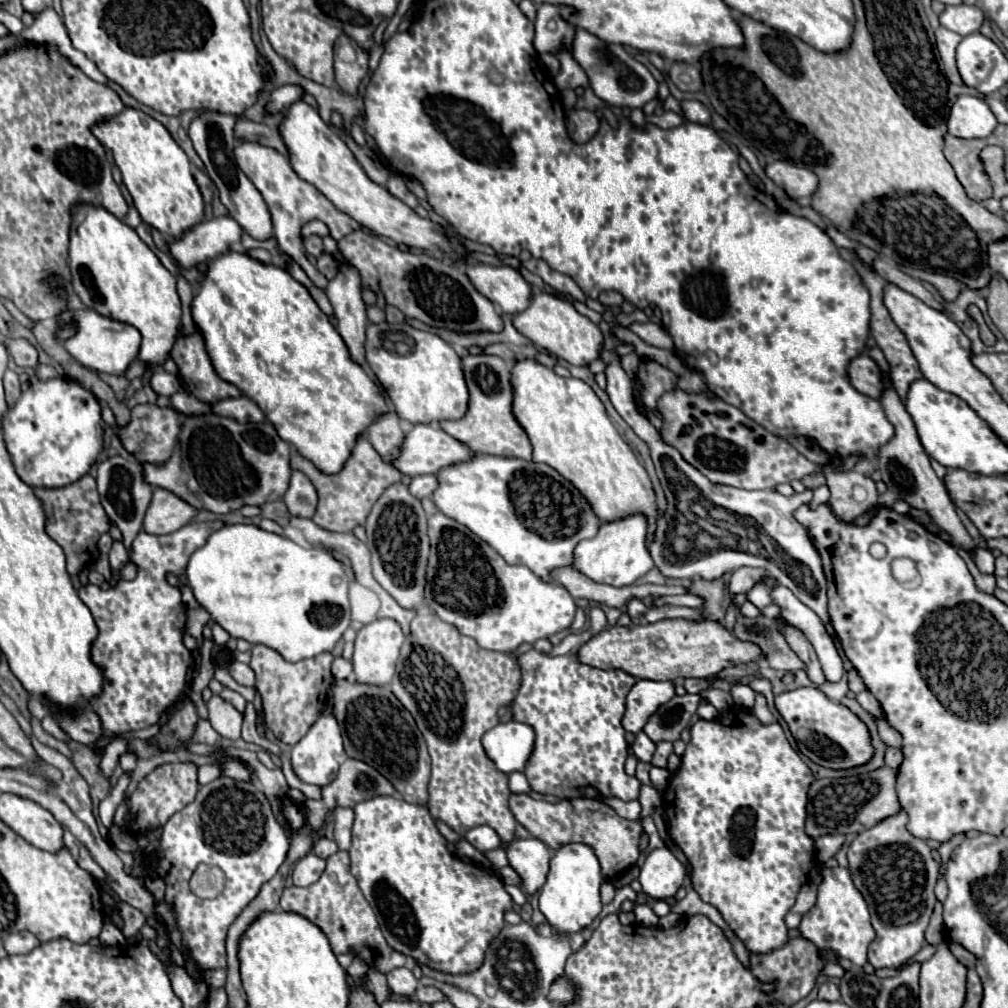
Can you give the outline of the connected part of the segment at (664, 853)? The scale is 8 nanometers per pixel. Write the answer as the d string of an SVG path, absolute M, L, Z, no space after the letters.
M653 849L639 875L639 883L643 891L653 899L669 899L677 893L677 889L685 881L685 867L683 863L667 849Z

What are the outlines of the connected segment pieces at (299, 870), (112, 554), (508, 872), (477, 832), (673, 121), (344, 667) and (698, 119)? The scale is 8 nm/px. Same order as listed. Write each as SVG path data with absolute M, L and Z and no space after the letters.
M309 853L307 857L303 857L303 859L297 861L297 865L293 869L293 875L291 875L293 877L293 883L297 887L313 885L321 877L323 869L325 869L325 859Z
M113 541L113 547L111 547L111 551L109 551L109 561L111 561L111 571L113 571L113 577L115 577L115 579L119 579L115 571L117 571L121 565L125 565L127 559L129 559L129 555L127 555L127 549L125 549L123 541Z
M511 866L504 867L499 871L499 876L506 885L516 885L520 887L521 879Z
M485 825L467 831L467 833L465 833L465 839L467 839L473 847L477 847L479 851L483 851L483 853L501 847L501 837L499 837L491 827L485 827Z
M665 111L663 115L651 115L651 117L647 117L647 121L649 123L655 123L657 127L661 127L661 129L673 129L673 127L679 127L681 123L683 123L683 119L681 119L681 115L677 115L677 113L673 113L673 111Z
M342 656L334 659L331 671L335 680L340 679L341 674L348 674L348 670L353 670L352 663Z
M681 101L681 111L687 121L691 123L701 123L701 125L711 125L711 113L709 109L699 103L699 101Z

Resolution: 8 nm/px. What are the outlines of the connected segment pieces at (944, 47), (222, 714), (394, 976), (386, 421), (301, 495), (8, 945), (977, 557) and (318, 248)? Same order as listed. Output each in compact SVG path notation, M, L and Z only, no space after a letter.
M937 27L935 29L935 37L937 37L937 49L939 49L939 55L941 55L947 79L951 83L955 83L955 85L963 85L961 75L959 75L957 65L955 65L955 49L957 49L957 45L959 45L959 41L963 37L957 35L955 31L945 29L945 27Z
M213 695L207 703L209 707L209 723L211 727L227 737L227 739L239 739L241 737L241 725L243 725L243 715L225 699L219 695Z
M399 967L399 969L389 971L387 981L389 981L391 991L397 995L411 995L417 989L417 979L413 977L411 969L407 969L407 967Z
M389 411L383 417L379 417L367 429L367 439L373 445L373 449L381 455L381 459L391 465L401 453L401 445L403 445L403 431L399 429L397 413Z
M293 471L289 489L285 491L283 501L291 515L307 517L307 519L313 517L315 507L317 507L317 493L311 481L301 471Z
M21 931L21 933L13 933L5 939L5 951L9 955L23 955L33 951L39 945L39 939L29 933L29 931Z
M977 547L977 549L971 553L971 557L973 557L973 561L975 561L975 565L979 567L981 573L994 574L995 557L992 553L989 553L987 549L979 549L979 547Z
M319 235L305 237L303 239L303 247L305 247L305 253L309 253L313 257L321 257L323 255L323 243L321 243L321 237Z

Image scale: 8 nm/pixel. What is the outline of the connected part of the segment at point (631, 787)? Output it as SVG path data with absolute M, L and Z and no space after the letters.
M531 649L519 655L519 667L523 681L511 707L515 721L529 723L535 729L535 751L525 769L531 789L561 799L637 799L641 781L623 771L627 741L621 725L625 695L637 679L623 671L603 671L583 665L575 653L549 657Z

